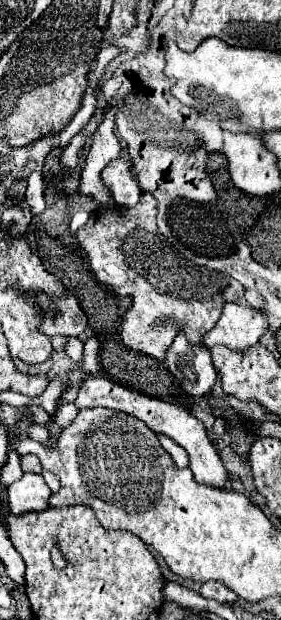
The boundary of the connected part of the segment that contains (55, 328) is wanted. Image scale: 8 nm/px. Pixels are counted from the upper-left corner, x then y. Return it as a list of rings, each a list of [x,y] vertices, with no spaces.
[[[39,294],[37,304],[45,312],[39,332],[53,338],[53,336],[79,336],[87,330],[87,316],[83,314],[81,306],[77,304],[75,296],[59,298],[57,302],[49,300],[47,296]]]

